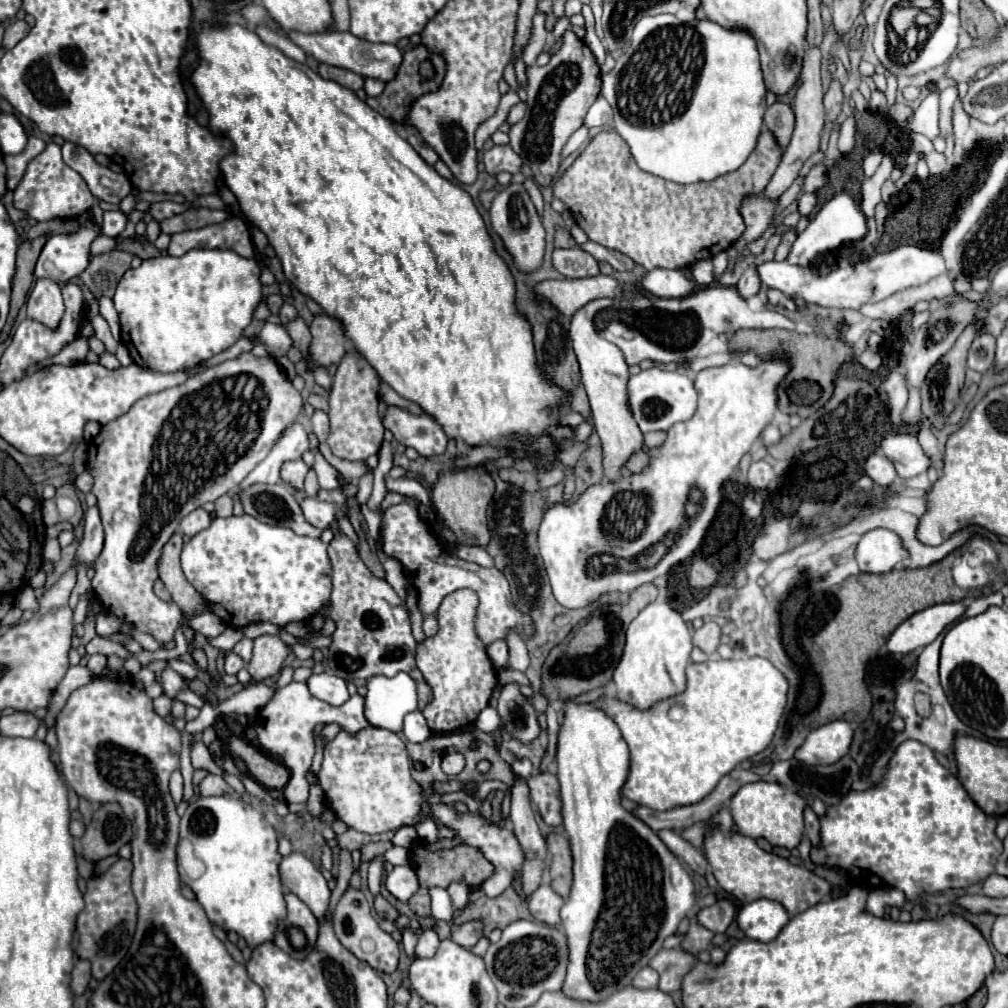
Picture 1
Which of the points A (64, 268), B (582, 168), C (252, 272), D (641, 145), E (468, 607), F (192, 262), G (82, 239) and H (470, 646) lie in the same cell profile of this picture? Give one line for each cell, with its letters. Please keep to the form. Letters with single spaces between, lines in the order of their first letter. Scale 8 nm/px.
A G
B
C F
D
E H

